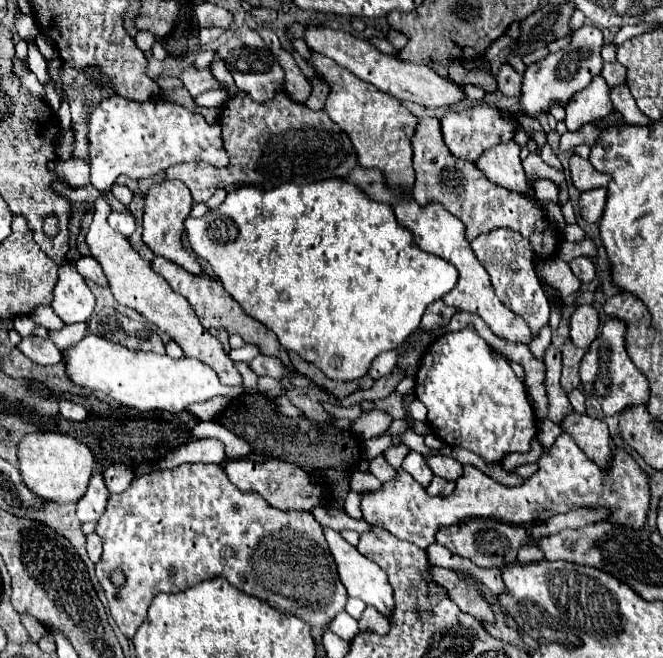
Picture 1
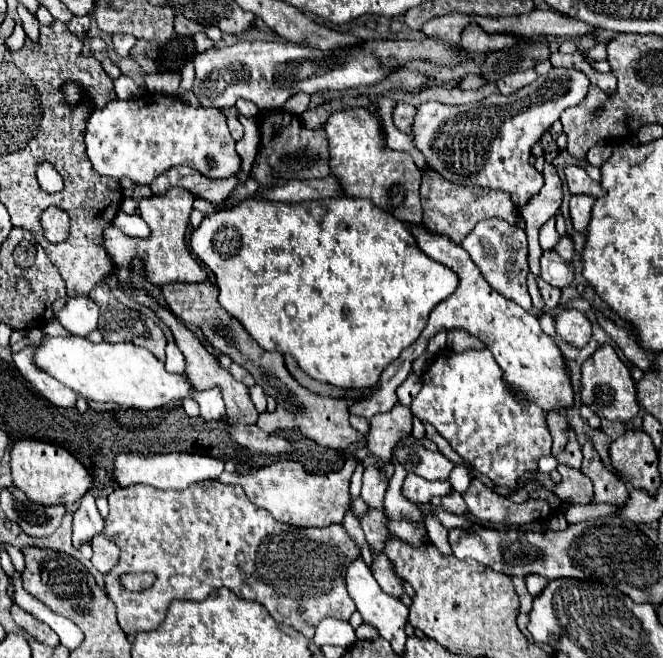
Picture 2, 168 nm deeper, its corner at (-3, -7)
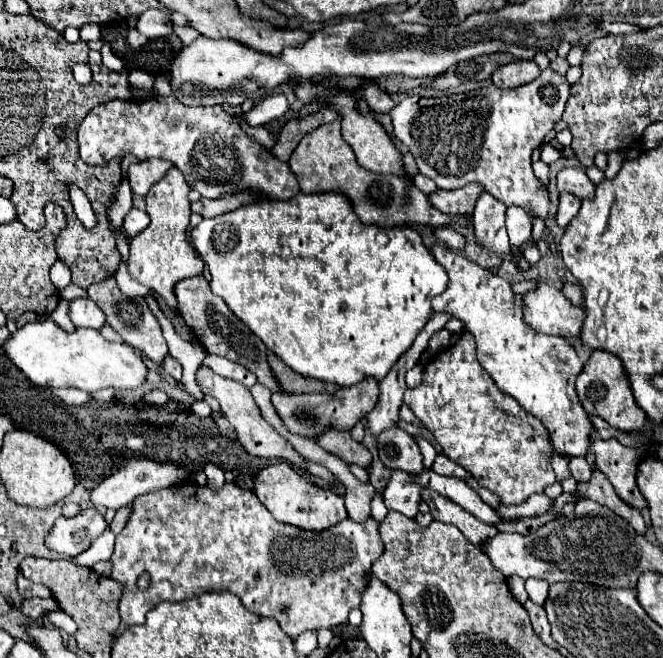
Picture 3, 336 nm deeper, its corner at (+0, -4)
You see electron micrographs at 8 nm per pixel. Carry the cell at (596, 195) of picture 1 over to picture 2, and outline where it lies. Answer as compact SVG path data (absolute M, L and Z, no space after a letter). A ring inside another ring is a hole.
M571 196L569 214L571 214L571 220L573 220L573 228L577 232L585 232L587 230L593 202L595 202L595 198L589 198L589 196Z

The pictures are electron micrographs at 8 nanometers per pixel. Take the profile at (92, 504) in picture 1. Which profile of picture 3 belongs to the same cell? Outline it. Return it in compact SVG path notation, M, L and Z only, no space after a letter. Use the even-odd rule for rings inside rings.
M90 505L76 517L58 517L52 533L46 537L46 545L62 555L76 557L86 551L86 547L90 547L90 543L98 535L102 535L104 529L106 521L102 513L94 505Z

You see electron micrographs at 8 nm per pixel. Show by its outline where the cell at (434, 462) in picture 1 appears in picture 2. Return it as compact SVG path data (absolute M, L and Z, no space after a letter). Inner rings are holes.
M417 444L397 446L393 450L393 456L407 472L411 470L425 480L447 480L449 472L455 466L441 452L431 452L423 446L417 446Z

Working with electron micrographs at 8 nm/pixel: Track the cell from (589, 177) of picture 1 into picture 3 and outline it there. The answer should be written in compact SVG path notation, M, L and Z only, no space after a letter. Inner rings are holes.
M568 167L558 173L558 191L568 191L578 199L592 199L594 197L594 183L588 179L582 167Z

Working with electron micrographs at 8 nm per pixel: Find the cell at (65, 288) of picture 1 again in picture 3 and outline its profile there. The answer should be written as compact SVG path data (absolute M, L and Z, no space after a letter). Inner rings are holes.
M80 297L70 301L70 321L76 327L100 329L104 325L104 315L90 297Z

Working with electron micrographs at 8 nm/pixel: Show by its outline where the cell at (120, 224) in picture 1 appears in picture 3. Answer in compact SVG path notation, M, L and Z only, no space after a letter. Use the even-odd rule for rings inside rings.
M132 207L132 211L124 217L124 225L122 225L122 229L124 229L130 237L134 237L134 235L138 235L140 231L144 231L148 225L150 225L148 215L146 215L144 211Z

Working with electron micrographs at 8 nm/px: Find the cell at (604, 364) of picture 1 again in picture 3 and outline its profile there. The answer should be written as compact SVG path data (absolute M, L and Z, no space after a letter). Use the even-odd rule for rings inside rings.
M598 349L592 351L590 359L586 361L584 369L580 371L580 375L576 379L576 391L578 391L578 397L584 405L584 409L590 415L602 417L612 427L616 427L620 431L638 431L644 427L646 413L636 405L624 365L616 355L612 355L608 351L598 351Z

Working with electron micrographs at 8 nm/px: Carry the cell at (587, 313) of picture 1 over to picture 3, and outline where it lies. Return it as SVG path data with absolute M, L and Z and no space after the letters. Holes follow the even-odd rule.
M538 283L534 291L524 297L526 323L540 333L576 337L586 319L584 311L572 305L556 287Z

